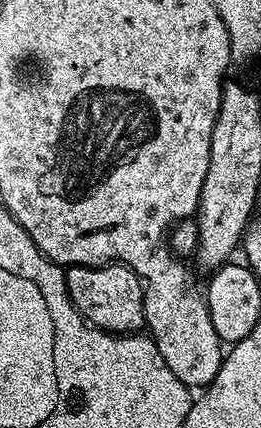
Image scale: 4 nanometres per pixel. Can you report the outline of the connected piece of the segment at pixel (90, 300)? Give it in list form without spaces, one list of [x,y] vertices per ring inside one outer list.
[[[114,261],[99,267],[70,267],[65,271],[65,284],[69,300],[86,323],[112,335],[131,335],[145,327],[141,282],[125,264]]]

